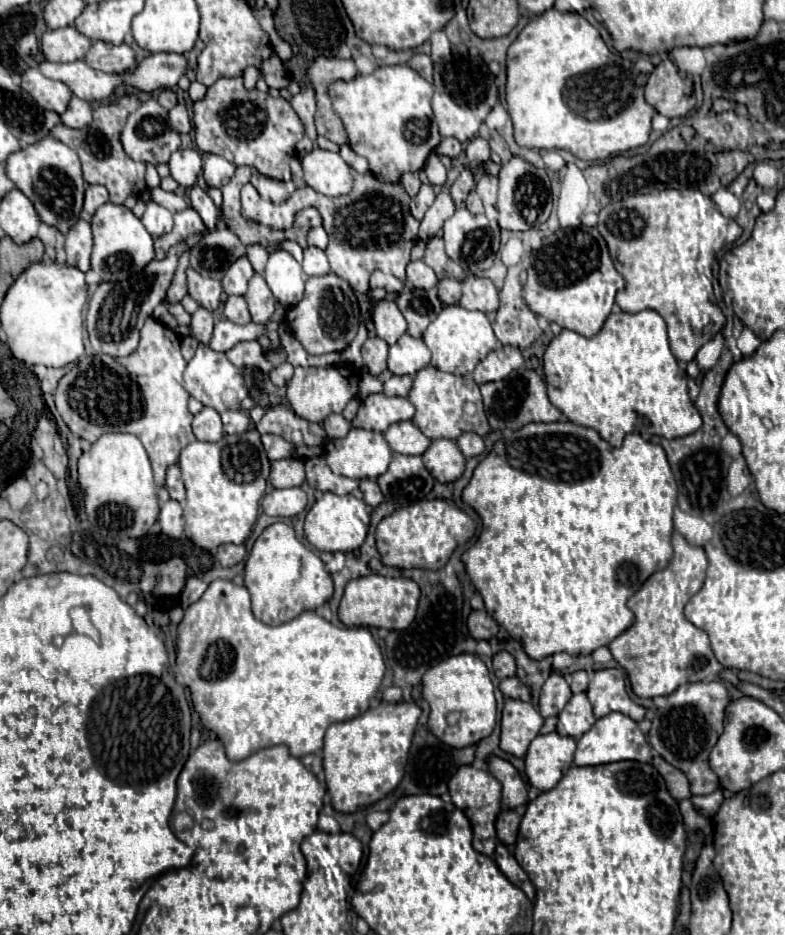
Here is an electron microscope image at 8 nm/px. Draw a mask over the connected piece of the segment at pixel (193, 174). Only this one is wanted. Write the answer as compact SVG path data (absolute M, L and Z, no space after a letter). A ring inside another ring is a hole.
M195 148L191 150L175 150L169 158L169 168L171 168L171 176L185 188L191 188L197 182L197 176L201 172L201 156Z

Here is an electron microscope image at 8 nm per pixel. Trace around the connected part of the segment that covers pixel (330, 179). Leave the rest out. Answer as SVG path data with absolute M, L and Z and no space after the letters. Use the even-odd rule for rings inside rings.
M313 148L301 158L301 166L305 172L305 182L319 194L341 196L353 188L351 168L335 152Z

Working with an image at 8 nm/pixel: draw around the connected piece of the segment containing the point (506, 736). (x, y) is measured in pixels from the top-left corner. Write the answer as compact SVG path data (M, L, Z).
M507 698L501 712L501 750L513 756L525 756L541 726L543 716L531 702Z

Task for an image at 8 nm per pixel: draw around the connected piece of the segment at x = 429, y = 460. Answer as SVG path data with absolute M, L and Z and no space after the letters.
M433 440L423 454L429 472L443 484L455 482L465 470L465 456L461 456L453 440Z

